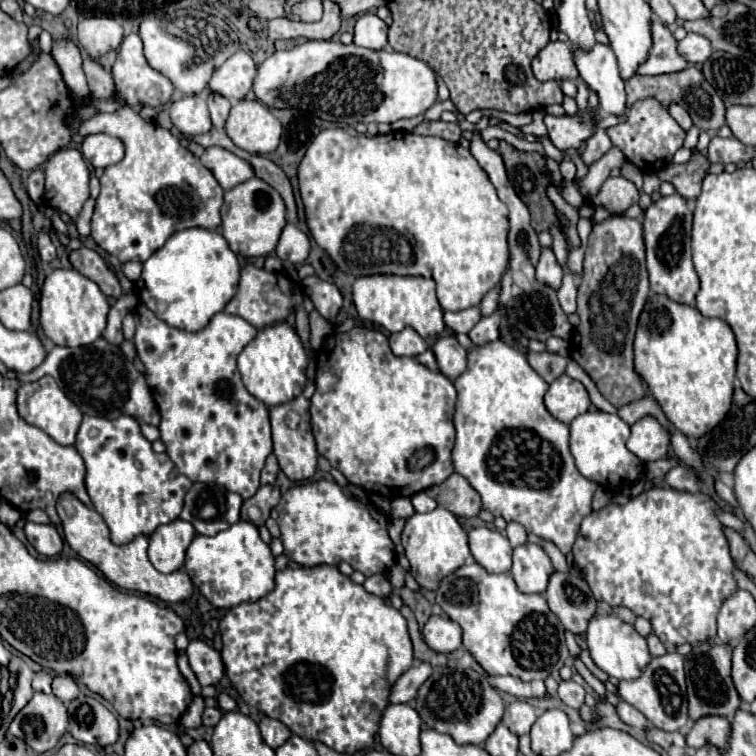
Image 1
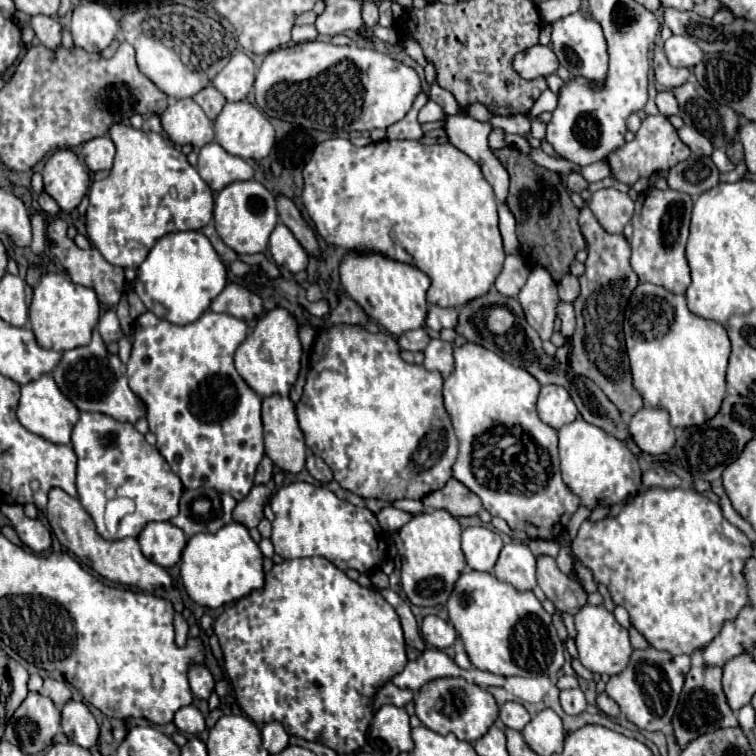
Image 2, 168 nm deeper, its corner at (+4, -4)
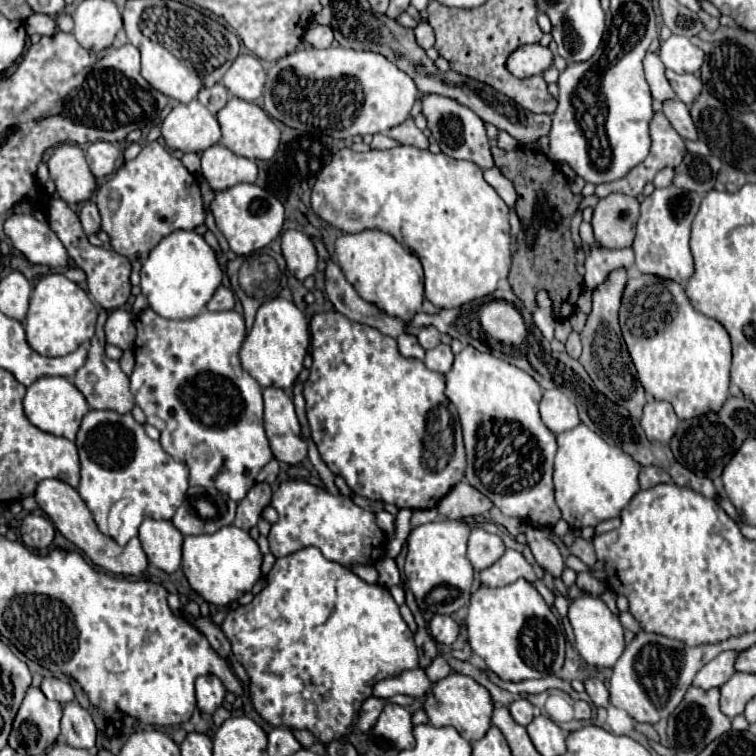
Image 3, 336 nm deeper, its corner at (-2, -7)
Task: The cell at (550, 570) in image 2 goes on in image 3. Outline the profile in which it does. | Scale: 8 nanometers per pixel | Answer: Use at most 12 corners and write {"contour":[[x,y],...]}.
{"contour":[[528,525],[526,537],[536,563],[554,579],[564,559],[548,529]]}

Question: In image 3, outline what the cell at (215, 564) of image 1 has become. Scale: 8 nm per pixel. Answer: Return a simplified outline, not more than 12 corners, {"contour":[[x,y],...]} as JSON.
{"contour":[[236,525],[184,539],[182,569],[212,605],[260,579],[262,553]]}

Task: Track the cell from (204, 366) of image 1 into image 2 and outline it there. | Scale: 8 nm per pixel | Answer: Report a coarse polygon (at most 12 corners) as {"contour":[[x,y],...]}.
{"contour":[[144,312],[128,360],[184,488],[242,500],[264,458],[248,326]]}

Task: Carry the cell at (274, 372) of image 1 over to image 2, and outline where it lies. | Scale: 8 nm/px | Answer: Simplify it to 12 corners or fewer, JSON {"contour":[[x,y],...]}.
{"contour":[[286,308],[258,318],[234,354],[256,394],[288,396],[302,346]]}

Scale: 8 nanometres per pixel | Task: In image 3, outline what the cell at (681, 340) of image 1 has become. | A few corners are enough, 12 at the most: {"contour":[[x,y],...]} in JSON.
{"contour":[[632,277],[622,337],[680,419],[728,399],[728,331],[684,287]]}

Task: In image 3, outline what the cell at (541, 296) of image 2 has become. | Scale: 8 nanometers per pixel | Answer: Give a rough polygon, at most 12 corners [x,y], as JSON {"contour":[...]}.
{"contour":[[548,291],[536,293],[534,323],[554,339],[554,311]]}

